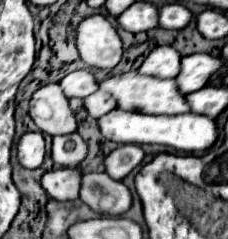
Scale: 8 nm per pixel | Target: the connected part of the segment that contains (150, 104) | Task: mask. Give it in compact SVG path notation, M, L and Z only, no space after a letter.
M136 70L122 72L116 76L110 76L98 84L102 92L108 92L114 96L116 104L120 110L130 110L130 112L142 112L142 114L184 114L188 112L188 104L184 96L178 92L174 80L162 80L162 78L152 78L152 76L142 76Z

